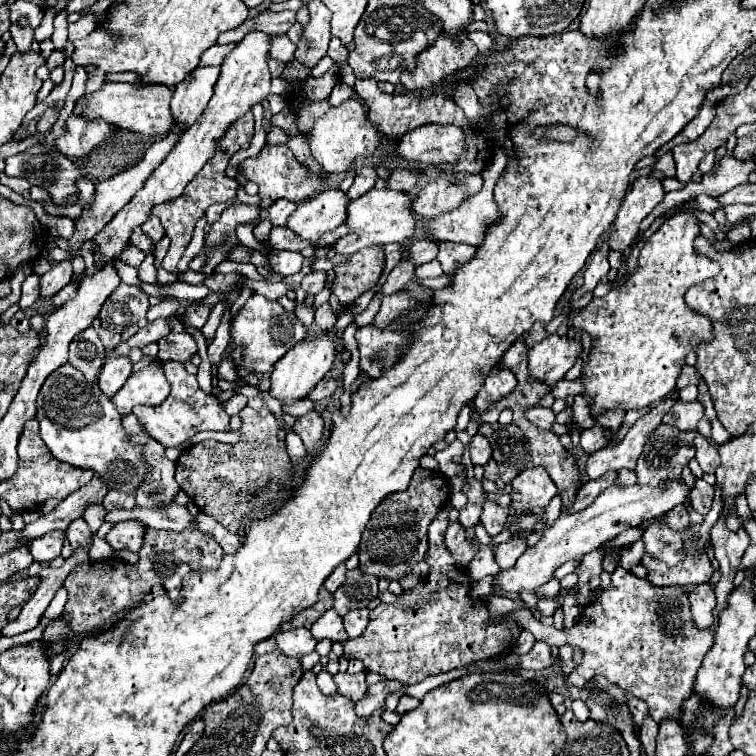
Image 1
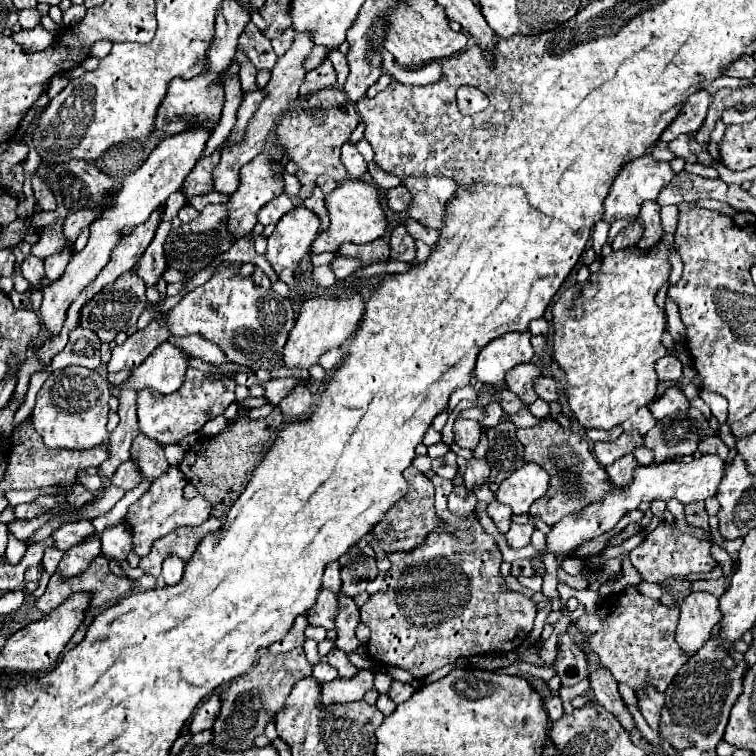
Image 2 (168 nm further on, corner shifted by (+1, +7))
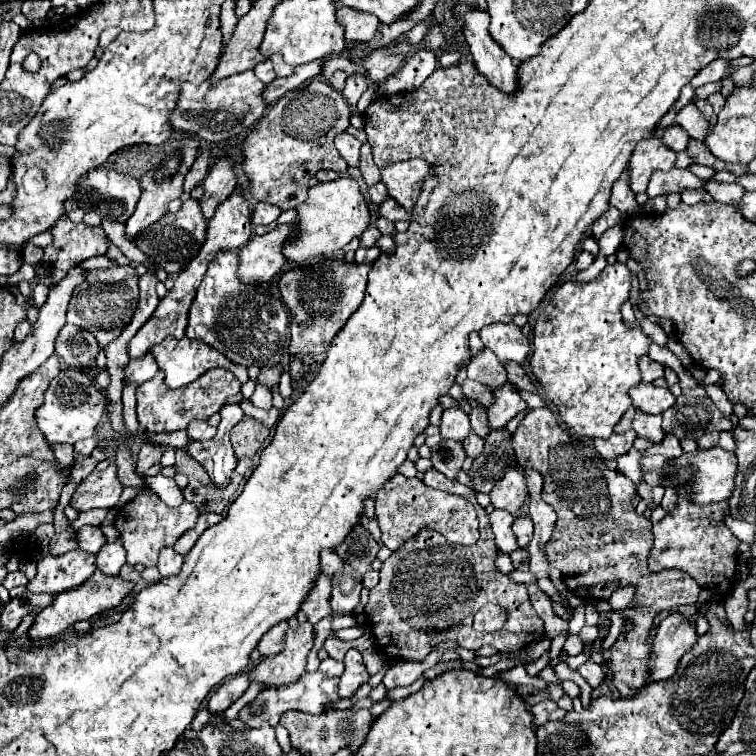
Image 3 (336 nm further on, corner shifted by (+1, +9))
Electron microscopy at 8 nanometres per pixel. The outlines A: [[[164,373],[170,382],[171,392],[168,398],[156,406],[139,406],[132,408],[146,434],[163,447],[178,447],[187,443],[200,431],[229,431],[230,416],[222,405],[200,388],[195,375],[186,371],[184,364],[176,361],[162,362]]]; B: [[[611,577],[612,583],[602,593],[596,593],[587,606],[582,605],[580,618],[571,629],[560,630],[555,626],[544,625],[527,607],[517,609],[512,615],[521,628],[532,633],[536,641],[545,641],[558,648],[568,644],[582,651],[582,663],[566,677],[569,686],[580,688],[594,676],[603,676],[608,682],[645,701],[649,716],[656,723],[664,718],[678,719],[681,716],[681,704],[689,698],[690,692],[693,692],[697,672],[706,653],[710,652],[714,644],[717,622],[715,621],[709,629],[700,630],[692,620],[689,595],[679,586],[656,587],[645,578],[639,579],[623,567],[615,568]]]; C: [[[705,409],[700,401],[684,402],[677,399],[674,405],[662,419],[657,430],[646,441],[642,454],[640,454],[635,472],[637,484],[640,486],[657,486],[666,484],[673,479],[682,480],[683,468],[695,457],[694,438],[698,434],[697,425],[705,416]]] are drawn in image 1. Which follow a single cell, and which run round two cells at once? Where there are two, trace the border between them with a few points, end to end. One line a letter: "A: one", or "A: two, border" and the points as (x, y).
A: one
B: one
C: two, border (662, 422), (677, 426), (682, 430), (696, 430)

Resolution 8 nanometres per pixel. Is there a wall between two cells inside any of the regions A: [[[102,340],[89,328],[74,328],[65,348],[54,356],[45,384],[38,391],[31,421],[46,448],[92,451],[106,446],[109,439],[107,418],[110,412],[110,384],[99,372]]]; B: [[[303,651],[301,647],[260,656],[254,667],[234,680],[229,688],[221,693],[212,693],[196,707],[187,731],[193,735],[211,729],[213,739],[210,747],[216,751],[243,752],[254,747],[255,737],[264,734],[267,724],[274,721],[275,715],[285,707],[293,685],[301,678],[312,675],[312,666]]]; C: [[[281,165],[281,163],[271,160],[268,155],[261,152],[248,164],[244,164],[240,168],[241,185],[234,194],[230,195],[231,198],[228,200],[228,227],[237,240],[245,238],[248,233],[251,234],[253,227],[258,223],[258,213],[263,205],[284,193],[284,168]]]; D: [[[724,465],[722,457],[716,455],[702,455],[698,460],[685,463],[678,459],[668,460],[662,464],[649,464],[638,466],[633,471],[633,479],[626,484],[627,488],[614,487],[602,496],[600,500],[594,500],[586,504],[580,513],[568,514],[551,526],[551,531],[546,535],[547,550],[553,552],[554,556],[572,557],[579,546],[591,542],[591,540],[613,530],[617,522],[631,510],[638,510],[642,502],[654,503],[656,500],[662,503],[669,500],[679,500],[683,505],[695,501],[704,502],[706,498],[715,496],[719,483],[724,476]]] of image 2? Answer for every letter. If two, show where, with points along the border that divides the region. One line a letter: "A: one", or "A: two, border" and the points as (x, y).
A: two, border (95, 370), (82, 365), (72, 364), (51, 371)
B: two, border (220, 693), (220, 708), (210, 728)
C: one
D: one

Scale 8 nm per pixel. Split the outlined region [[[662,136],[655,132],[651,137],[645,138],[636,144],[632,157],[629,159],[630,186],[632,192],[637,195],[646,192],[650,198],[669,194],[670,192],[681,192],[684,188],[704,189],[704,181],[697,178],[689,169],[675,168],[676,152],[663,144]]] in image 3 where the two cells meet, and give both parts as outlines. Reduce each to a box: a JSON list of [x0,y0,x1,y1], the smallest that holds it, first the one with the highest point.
[[629,132,676,195],[646,168,704,198]]

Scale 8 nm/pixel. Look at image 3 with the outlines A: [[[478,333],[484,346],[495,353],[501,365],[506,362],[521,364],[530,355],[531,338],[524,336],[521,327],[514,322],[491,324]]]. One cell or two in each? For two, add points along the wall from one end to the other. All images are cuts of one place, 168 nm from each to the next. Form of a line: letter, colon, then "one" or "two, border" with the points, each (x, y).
A: one

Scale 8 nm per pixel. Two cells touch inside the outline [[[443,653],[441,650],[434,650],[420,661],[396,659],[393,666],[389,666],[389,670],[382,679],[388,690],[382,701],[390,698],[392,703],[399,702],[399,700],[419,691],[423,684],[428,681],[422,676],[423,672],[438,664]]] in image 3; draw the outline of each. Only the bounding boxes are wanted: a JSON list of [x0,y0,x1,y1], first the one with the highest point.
[[382,650,444,690],[382,675,428,703]]

